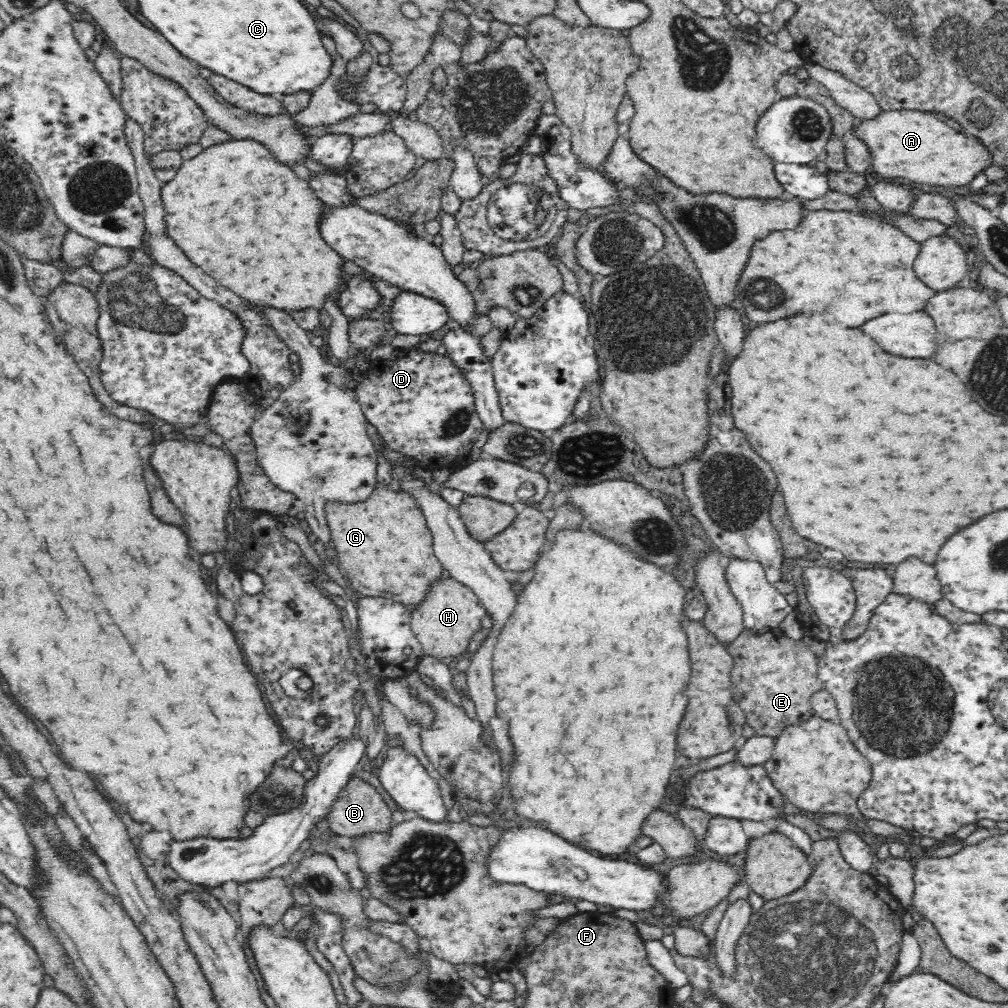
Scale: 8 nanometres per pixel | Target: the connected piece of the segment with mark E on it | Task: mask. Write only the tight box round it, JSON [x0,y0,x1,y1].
[726,628,823,738]

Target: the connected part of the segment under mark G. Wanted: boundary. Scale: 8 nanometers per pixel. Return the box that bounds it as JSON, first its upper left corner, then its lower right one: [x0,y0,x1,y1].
[324,478,443,605]

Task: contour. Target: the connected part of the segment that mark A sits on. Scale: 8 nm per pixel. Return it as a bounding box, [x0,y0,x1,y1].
[854,111,994,187]

